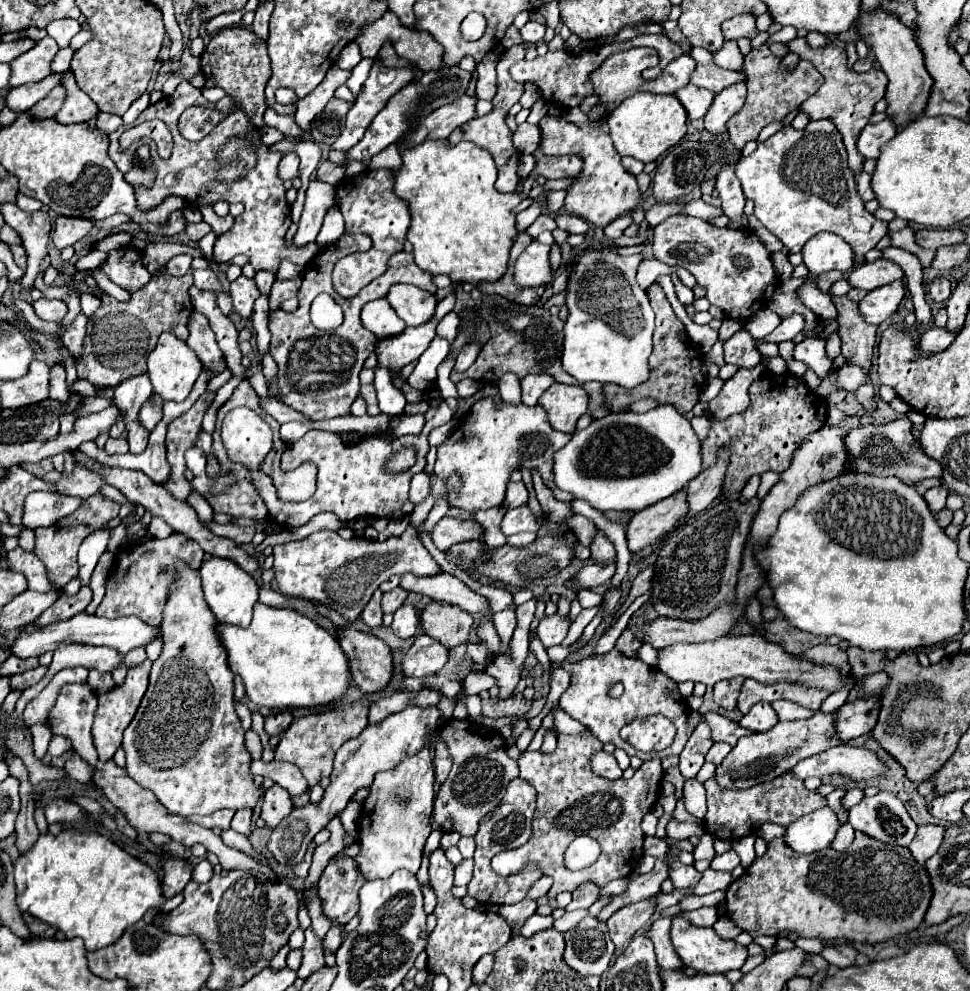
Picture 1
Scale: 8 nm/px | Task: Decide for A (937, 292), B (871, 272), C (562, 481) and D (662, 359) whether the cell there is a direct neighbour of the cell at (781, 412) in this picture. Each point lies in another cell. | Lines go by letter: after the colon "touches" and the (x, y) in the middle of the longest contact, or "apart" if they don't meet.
A: apart
B: apart
C: touches (701, 455)
D: apart

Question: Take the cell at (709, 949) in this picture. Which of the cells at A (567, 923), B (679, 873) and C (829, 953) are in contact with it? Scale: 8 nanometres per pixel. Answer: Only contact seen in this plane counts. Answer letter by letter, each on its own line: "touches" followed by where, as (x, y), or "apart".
A: apart
B: apart
C: apart

